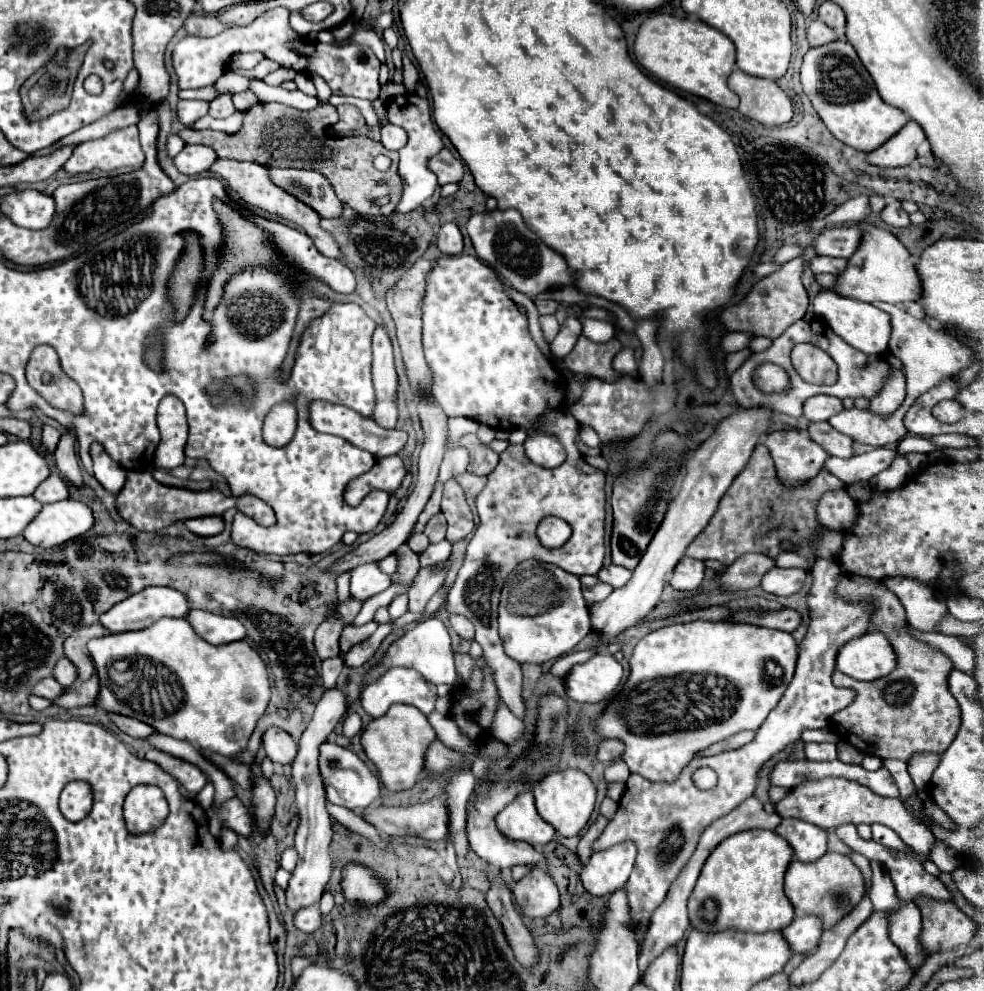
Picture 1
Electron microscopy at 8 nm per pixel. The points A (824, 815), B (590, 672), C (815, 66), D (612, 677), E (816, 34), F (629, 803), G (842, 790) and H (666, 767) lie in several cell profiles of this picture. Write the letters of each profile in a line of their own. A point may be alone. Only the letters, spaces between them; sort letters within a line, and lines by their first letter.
A G
B D
C
E
F
H

